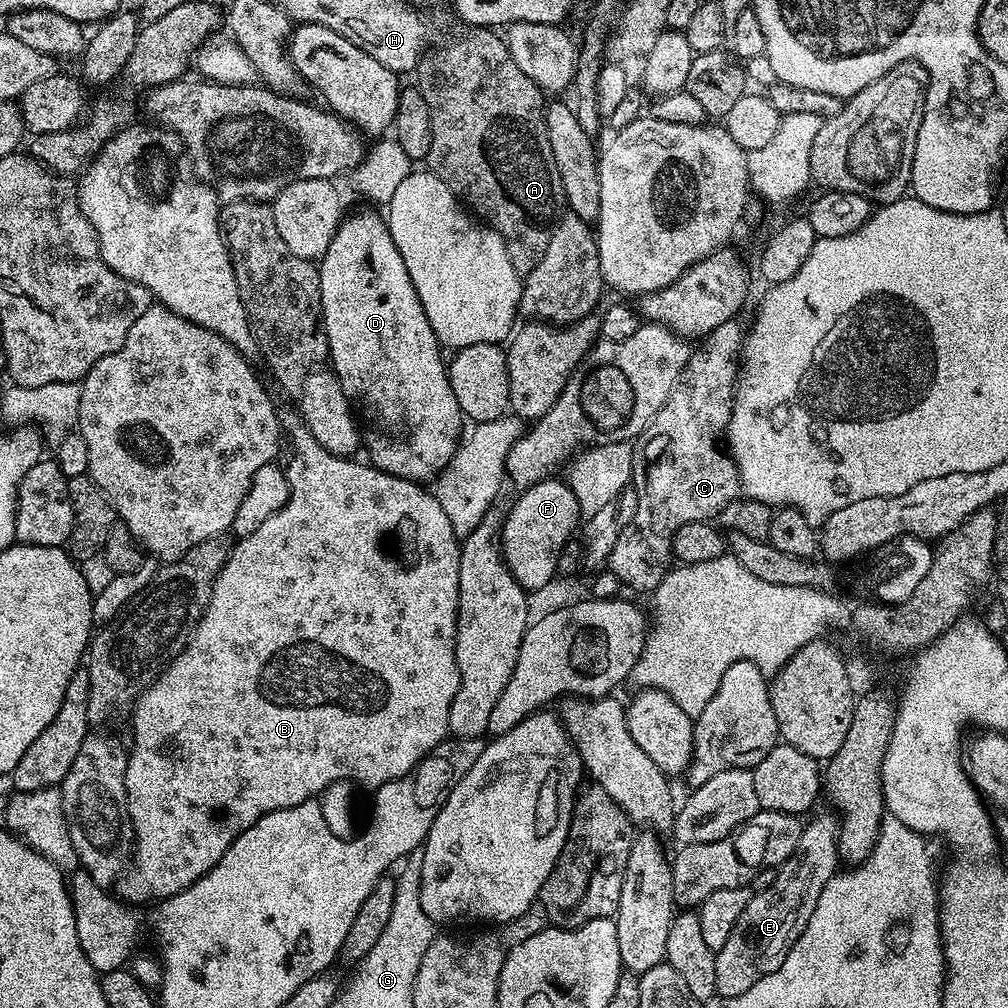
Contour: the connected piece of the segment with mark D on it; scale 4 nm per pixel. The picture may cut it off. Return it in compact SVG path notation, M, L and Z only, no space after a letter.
M356 212L353 216L345 215L340 225L336 227L334 238L326 250L326 254L318 261L320 269L320 293L322 294L322 310L320 315L324 326L324 333L328 335L328 360L331 371L335 372L342 390L347 394L349 401L357 409L364 411L368 424L372 429L366 432L367 459L372 467L380 468L391 476L397 476L403 480L414 480L417 482L428 482L443 472L445 466L452 460L452 455L462 443L462 432L460 427L466 424L465 417L459 408L458 400L451 389L451 382L448 380L448 368L446 360L440 357L442 345L436 339L434 330L426 318L426 310L422 310L422 302L414 290L414 282L406 270L406 262L402 262L402 254L398 254L398 246L394 246L394 238L388 229L388 221L383 215L376 212Z

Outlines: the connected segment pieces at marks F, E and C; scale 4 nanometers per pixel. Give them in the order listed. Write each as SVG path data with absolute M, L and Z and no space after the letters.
M556 479L540 480L523 489L520 497L513 502L512 509L507 509L504 524L500 527L500 553L512 577L529 594L535 594L552 579L557 579L558 554L562 554L562 546L573 539L582 520L578 498L574 498L567 482Z
M820 812L804 824L794 854L777 868L777 877L766 890L752 895L726 946L715 952L717 997L746 994L754 982L766 978L766 974L774 974L774 970L786 962L786 954L790 954L802 930L806 930L810 914L814 914L814 906L818 906L818 897L841 863L840 851L836 848L840 826L837 817L828 812Z
M736 318L723 322L693 347L692 357L686 362L670 398L634 441L630 452L631 487L638 494L638 510L635 511L634 518L630 518L630 526L622 530L614 550L610 550L606 565L607 571L620 576L621 585L628 587L629 584L632 588L648 588L647 590L657 588L673 567L672 543L679 528L686 526L686 522L711 521L716 518L712 516L718 515L728 503L731 505L741 495L740 475L736 464L725 449L723 452L716 445L716 436L723 437L728 431L728 423L732 421L732 400L736 396L746 335L745 325L742 326L739 322Z

